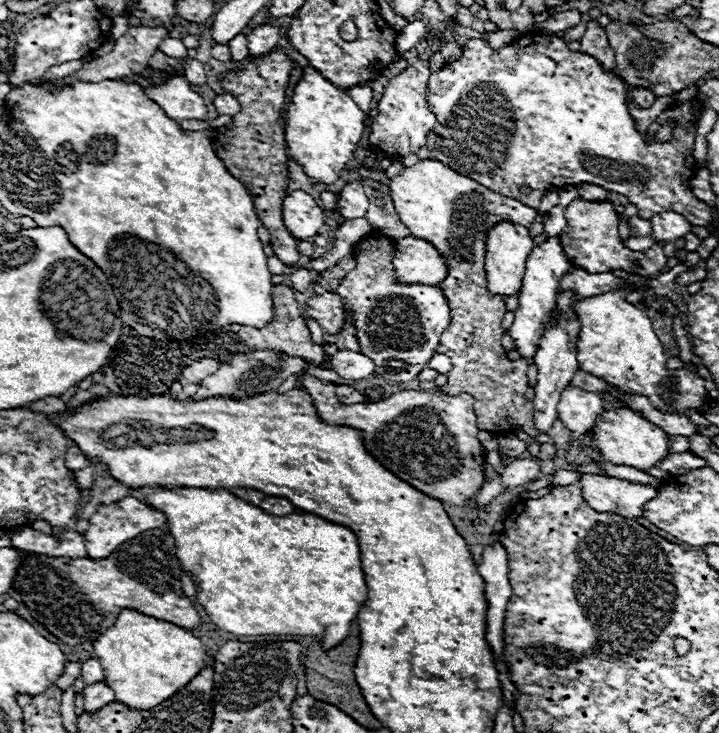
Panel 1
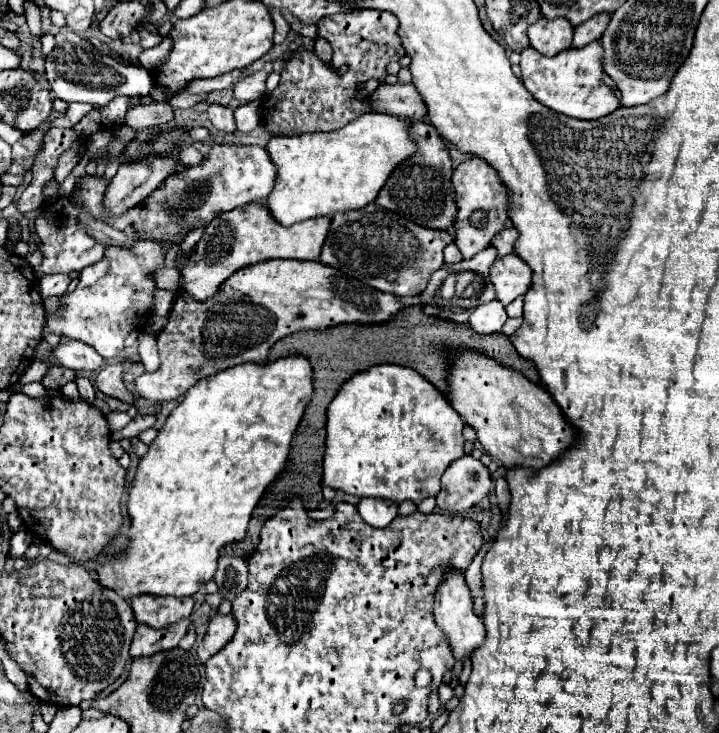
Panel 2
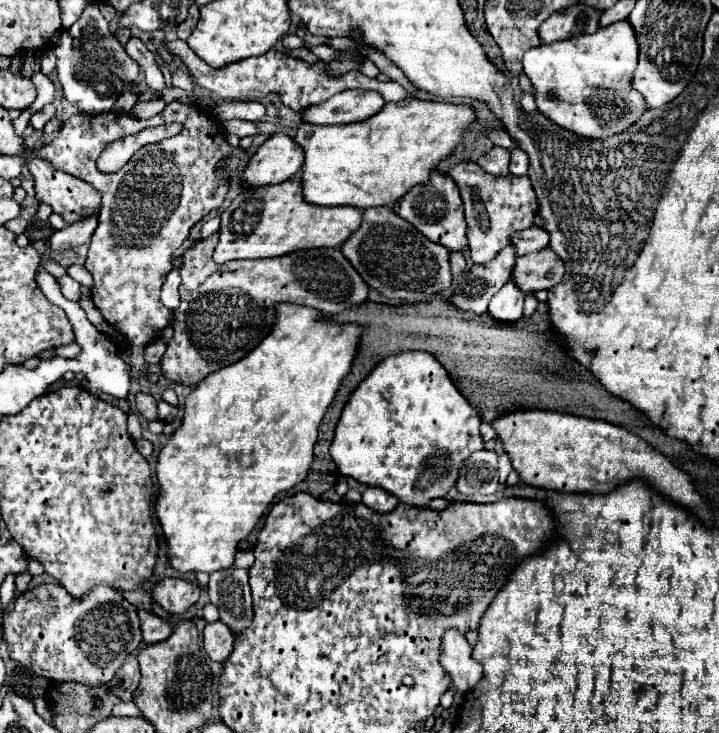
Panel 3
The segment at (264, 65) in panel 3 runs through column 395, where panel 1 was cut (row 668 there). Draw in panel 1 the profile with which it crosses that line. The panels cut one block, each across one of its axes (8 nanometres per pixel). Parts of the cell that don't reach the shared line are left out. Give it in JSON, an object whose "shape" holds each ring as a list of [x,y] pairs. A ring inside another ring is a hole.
{"shape":[[[88,658],[88,660],[82,664],[82,676],[84,676],[84,682],[86,682],[86,684],[104,680],[100,660],[98,660],[98,658]]]}

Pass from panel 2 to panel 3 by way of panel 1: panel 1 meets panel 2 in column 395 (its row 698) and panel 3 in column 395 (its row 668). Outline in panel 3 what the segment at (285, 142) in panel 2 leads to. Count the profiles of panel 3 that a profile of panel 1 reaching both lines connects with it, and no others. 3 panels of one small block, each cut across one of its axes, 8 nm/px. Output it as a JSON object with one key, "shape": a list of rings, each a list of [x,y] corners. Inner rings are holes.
{"shape":[[[408,98],[404,102],[388,102],[376,116],[346,124],[346,126],[314,126],[302,124],[294,136],[294,142],[304,150],[304,164],[300,170],[302,196],[314,206],[392,206],[400,200],[412,186],[428,180],[430,170],[440,164],[454,150],[456,142],[462,138],[466,128],[474,122],[474,112],[470,106],[454,106],[442,102],[426,102],[418,98]]]}

